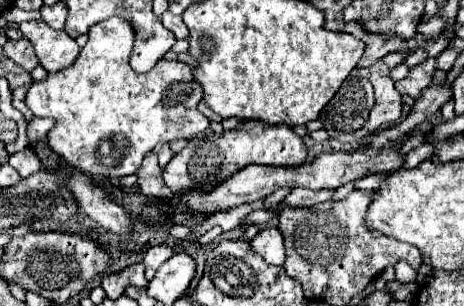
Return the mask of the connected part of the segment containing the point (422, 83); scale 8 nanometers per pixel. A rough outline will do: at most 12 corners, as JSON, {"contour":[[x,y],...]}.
{"contour":[[433,58],[411,68],[395,82],[401,94],[413,100],[429,86],[437,62]]}

